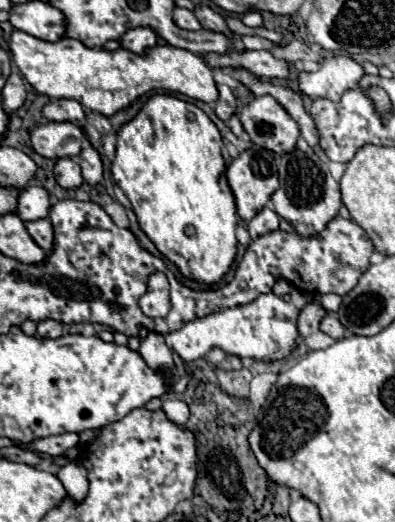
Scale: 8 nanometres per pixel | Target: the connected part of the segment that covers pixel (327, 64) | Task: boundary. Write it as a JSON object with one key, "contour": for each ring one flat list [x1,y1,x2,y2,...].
{"contour":[[330,57,320,61,322,67,316,73,300,73,300,91,308,97,328,97,338,101,346,89,354,89,364,75,364,69,350,57]]}

